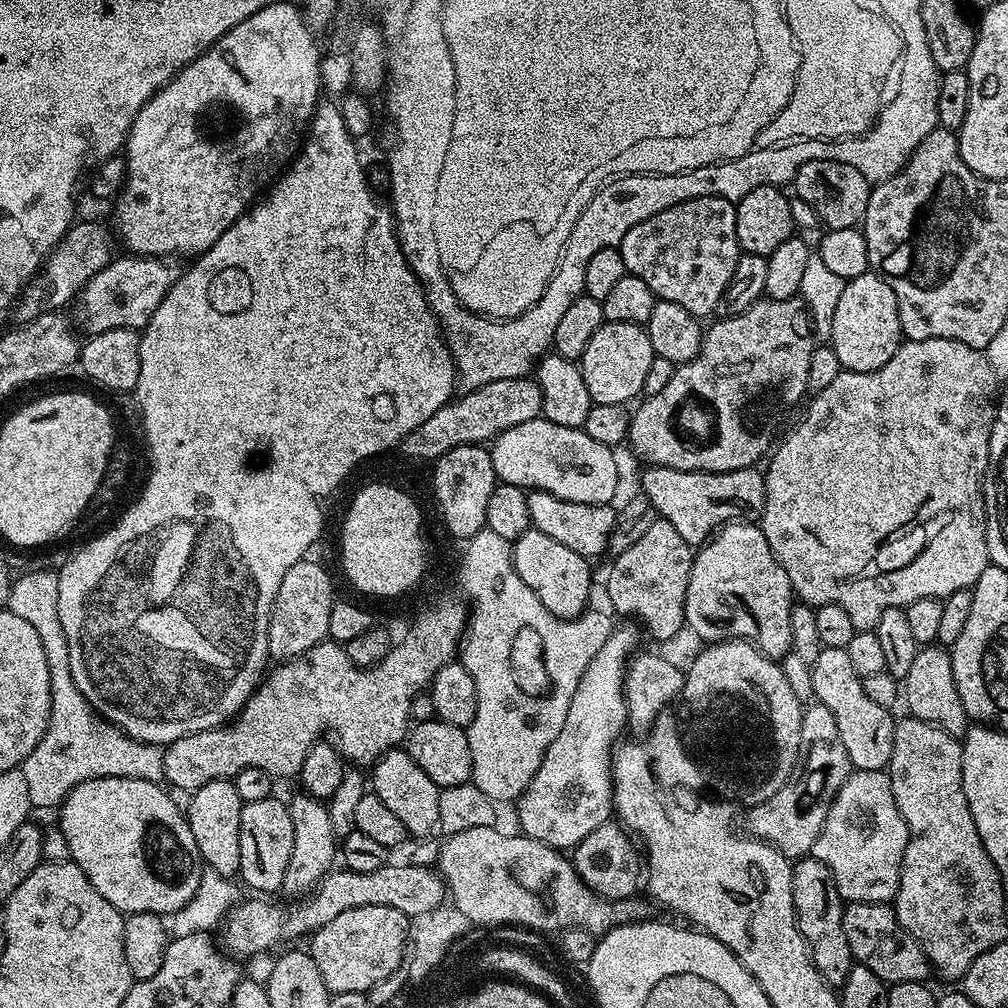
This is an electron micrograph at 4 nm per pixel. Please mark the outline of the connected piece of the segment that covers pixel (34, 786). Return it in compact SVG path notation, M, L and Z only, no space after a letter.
M36 568L15 577L8 595L7 611L18 614L18 618L34 626L46 654L46 666L50 666L50 722L46 726L46 734L42 734L42 742L30 750L18 769L22 778L26 778L29 805L33 809L59 809L74 786L94 778L163 781L164 748L127 736L121 728L115 728L97 716L82 690L78 690L70 674L70 646L66 642L66 630L62 630L62 618L58 618L57 573Z

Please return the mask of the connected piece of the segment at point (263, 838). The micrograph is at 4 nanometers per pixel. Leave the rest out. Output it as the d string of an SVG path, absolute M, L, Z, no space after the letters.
M272 796L262 798L262 802L250 802L245 804L242 810L242 818L240 819L240 837L242 838L242 862L240 863L240 870L238 873L239 879L244 879L250 887L253 888L253 893L256 894L272 894L268 892L280 892L284 886L284 879L286 878L286 866L290 866L290 854L294 854L294 822L290 822L290 810L288 804L285 801L276 800Z

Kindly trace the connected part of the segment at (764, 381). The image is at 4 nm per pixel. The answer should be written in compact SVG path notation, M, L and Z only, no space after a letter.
M791 296L785 300L769 300L761 298L755 304L751 304L742 314L726 316L717 319L717 324L712 329L703 333L700 341L700 352L690 362L679 365L674 370L674 378L666 382L666 387L658 390L658 394L641 399L640 409L631 413L632 421L628 427L627 447L632 447L632 452L643 463L658 468L673 468L674 470L686 470L687 472L729 472L730 470L742 470L759 465L769 455L774 441L777 439L776 431L784 420L784 415L799 402L805 399L804 392L809 391L808 377L810 373L810 358L814 347L814 333L812 330L812 318L808 314L808 308L799 296Z

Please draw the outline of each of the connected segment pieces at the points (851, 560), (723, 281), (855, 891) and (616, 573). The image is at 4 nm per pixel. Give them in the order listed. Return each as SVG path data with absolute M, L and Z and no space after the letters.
M926 338L925 340L904 340L898 346L898 350L894 350L894 358L890 358L890 362L886 362L886 366L882 366L873 372L850 372L841 370L831 384L826 386L825 389L817 391L815 395L812 396L814 397L812 401L810 401L811 399L807 401L807 404L809 403L808 409L805 410L804 417L797 422L796 429L794 429L784 441L781 439L779 443L775 445L774 451L767 461L767 464L769 463L768 468L766 467L766 471L764 472L764 510L759 513L758 516L760 529L766 534L766 542L770 542L770 550L774 554L774 558L780 563L782 570L786 570L786 578L790 578L790 586L792 587L797 601L819 606L820 596L828 596L828 594L830 594L830 588L832 588L834 584L850 584L850 582L860 582L860 580L876 580L876 578L878 578L878 556L880 556L882 548L884 548L898 532L906 530L908 526L930 526L930 522L954 522L956 518L958 518L958 520L966 520L966 522L976 522L976 526L972 524L972 528L978 530L978 532L974 532L974 540L976 540L978 552L972 552L972 562L970 562L970 552L966 552L966 574L960 574L958 584L960 584L960 582L971 582L973 585L978 582L978 578L982 578L982 570L986 570L990 566L988 558L988 515L984 513L984 475L988 469L990 434L992 433L994 422L996 421L996 410L998 407L998 391L996 392L996 387L998 387L996 375L994 374L994 370L990 370L988 357L981 349L971 348L962 342L954 342L950 338Z
M717 196L678 202L678 206L658 210L658 214L646 218L646 222L630 226L630 230L626 230L626 238L622 238L618 247L622 254L625 273L634 278L642 278L642 282L650 286L657 300L678 302L678 306L682 306L682 310L686 310L690 315L705 318L704 316L719 309L722 294L726 294L734 278L738 258L742 254L736 229L736 204Z
M856 770L849 775L832 801L826 822L822 826L822 834L818 834L810 855L828 867L841 900L882 904L895 897L900 885L900 867L908 837L908 827L894 802L894 790L887 771Z
M658 518L650 530L646 530L646 534L642 534L642 538L630 546L630 550L611 561L612 569L608 572L608 600L613 608L611 611L617 617L620 615L624 616L620 618L631 618L639 622L643 631L647 635L649 632L656 640L672 640L680 631L683 633L686 628L686 586L690 582L693 555L693 545L687 544L682 539L682 534L670 526L670 522Z

